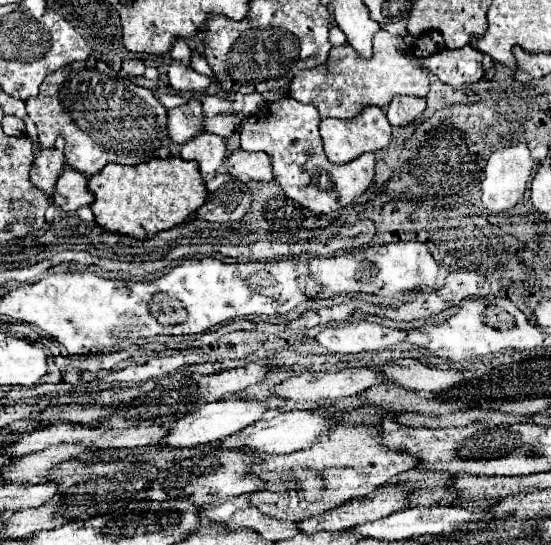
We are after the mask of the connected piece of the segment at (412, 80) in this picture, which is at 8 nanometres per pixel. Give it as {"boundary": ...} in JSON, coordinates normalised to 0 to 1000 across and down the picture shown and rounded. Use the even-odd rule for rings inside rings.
{"boundary":[[[701,50],[679,68],[679,108],[650,108],[635,83],[603,86],[595,112],[584,123],[555,127],[530,145],[526,178],[544,189],[563,189],[577,200],[581,215],[606,215],[635,222],[657,207],[668,193],[701,200],[719,174],[773,178],[780,163],[780,141],[773,123],[755,105],[744,105],[748,72],[737,64],[711,64]]]}

